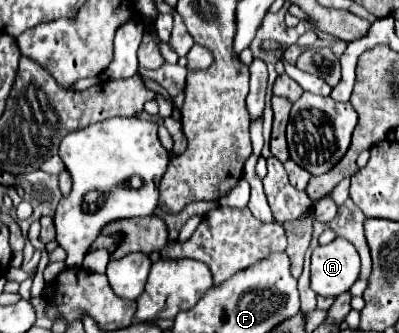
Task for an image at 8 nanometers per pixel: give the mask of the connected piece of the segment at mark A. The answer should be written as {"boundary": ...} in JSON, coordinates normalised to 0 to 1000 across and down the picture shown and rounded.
{"boundary":[[[865,715],[794,739],[779,769],[779,871],[799,889],[850,889],[900,835],[900,763]]]}

